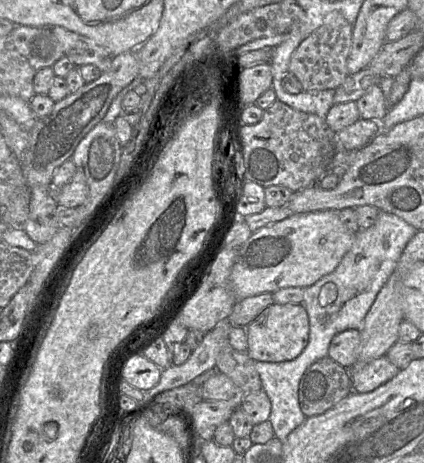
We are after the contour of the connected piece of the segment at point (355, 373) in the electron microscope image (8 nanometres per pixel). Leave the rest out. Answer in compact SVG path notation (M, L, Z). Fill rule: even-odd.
M383 355L349 369L352 391L367 393L391 380L400 370Z

